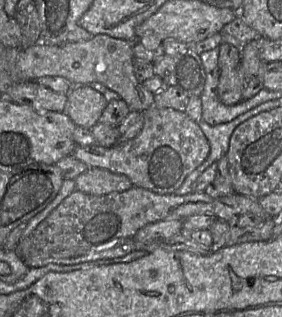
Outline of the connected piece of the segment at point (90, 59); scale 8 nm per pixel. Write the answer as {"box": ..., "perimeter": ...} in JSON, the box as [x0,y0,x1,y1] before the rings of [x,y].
{"box":[16,34,154,112],"perimeter":[[[97,34],[90,40],[66,42],[62,45],[37,43],[20,49],[16,61],[17,79],[33,80],[43,76],[61,76],[73,86],[99,82],[116,92],[130,110],[143,112],[154,104],[154,93],[149,91],[135,76],[133,43],[124,39]]]}

